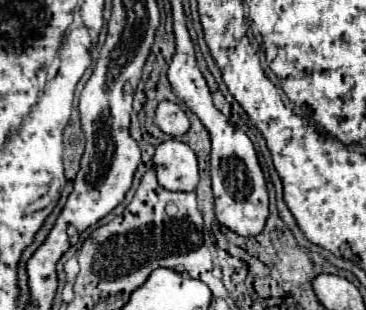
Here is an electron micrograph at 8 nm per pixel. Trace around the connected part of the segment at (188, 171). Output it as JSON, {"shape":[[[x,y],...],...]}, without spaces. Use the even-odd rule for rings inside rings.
{"shape":[[[164,141],[154,153],[154,171],[166,191],[194,191],[198,185],[198,163],[194,151],[182,141]]]}

